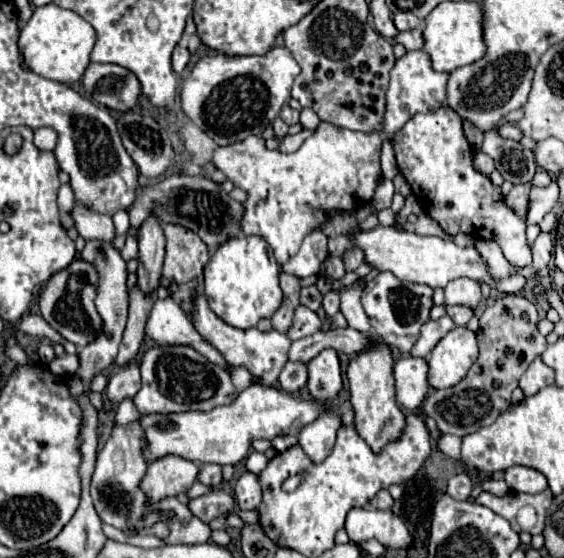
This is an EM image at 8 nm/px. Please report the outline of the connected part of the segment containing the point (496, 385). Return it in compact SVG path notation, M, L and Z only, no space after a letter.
M501 296L479 318L479 358L473 362L467 376L447 388L435 390L423 404L423 412L435 418L437 428L447 434L467 436L481 426L493 424L509 406L511 392L519 386L521 374L529 368L531 360L539 358L545 348L545 336L537 330L537 308L525 296Z

